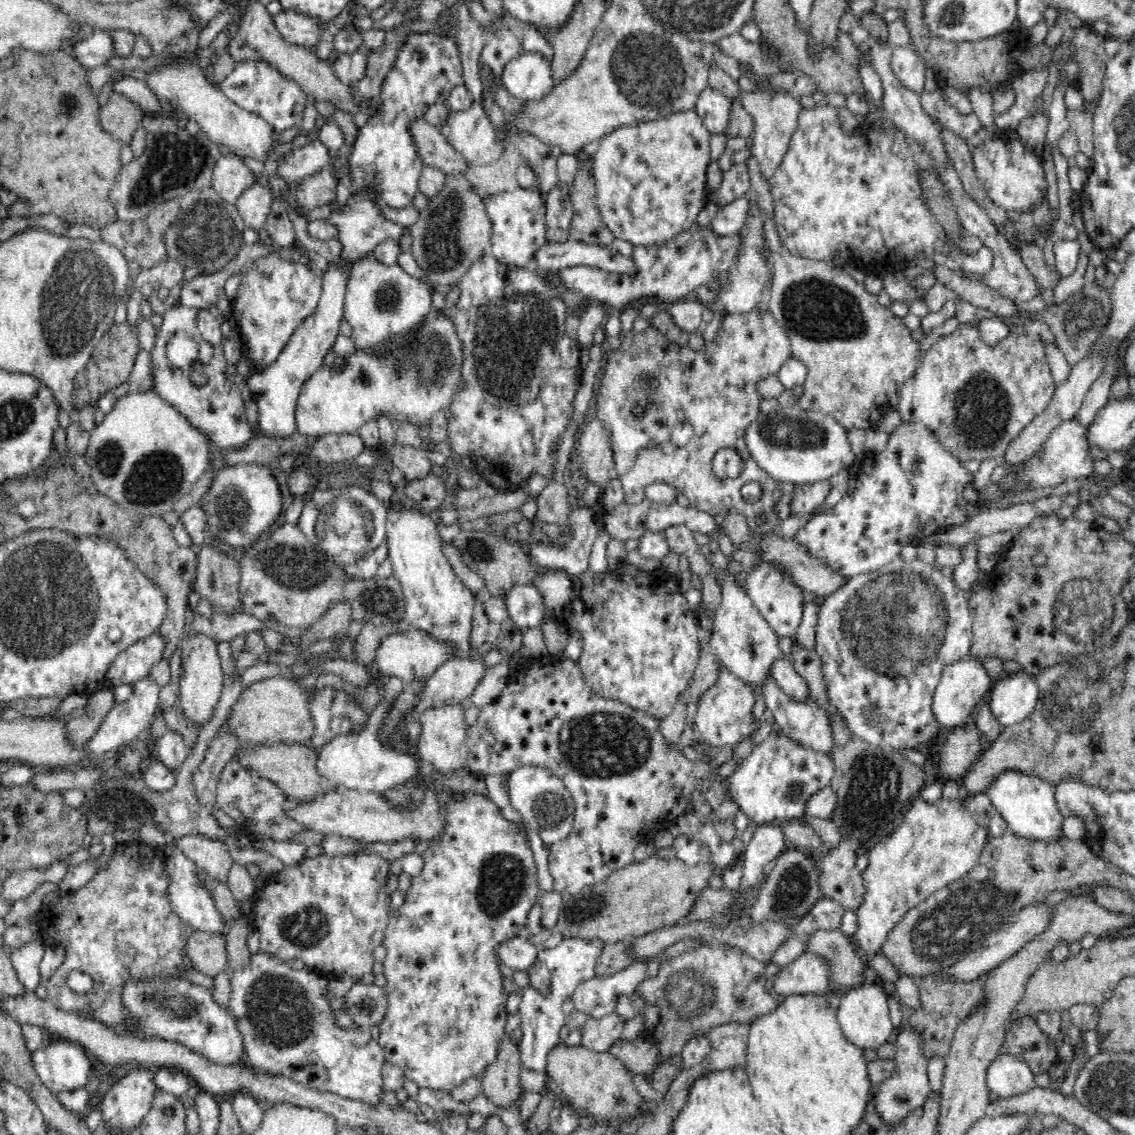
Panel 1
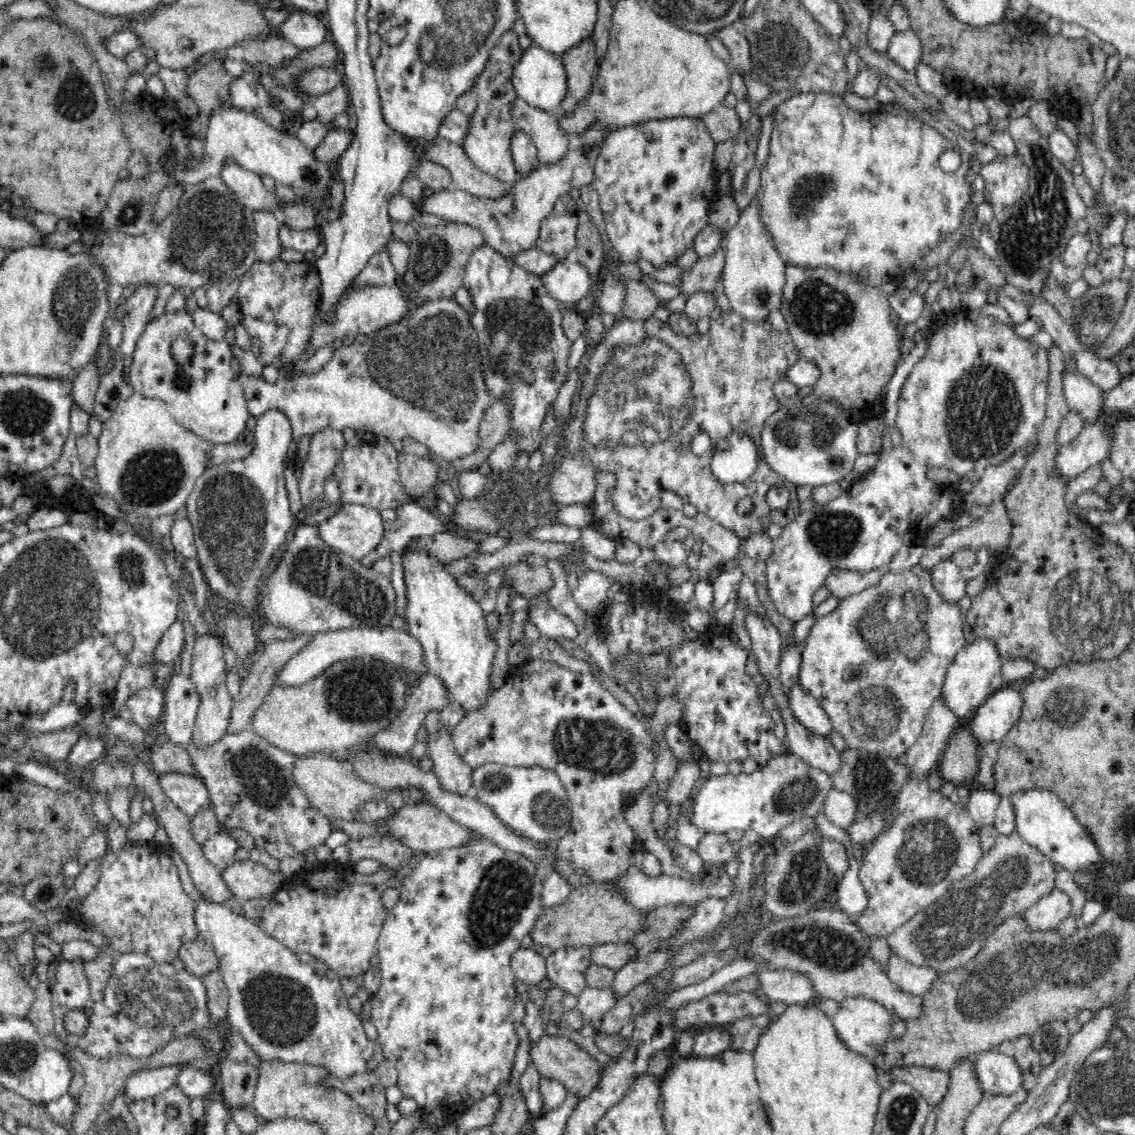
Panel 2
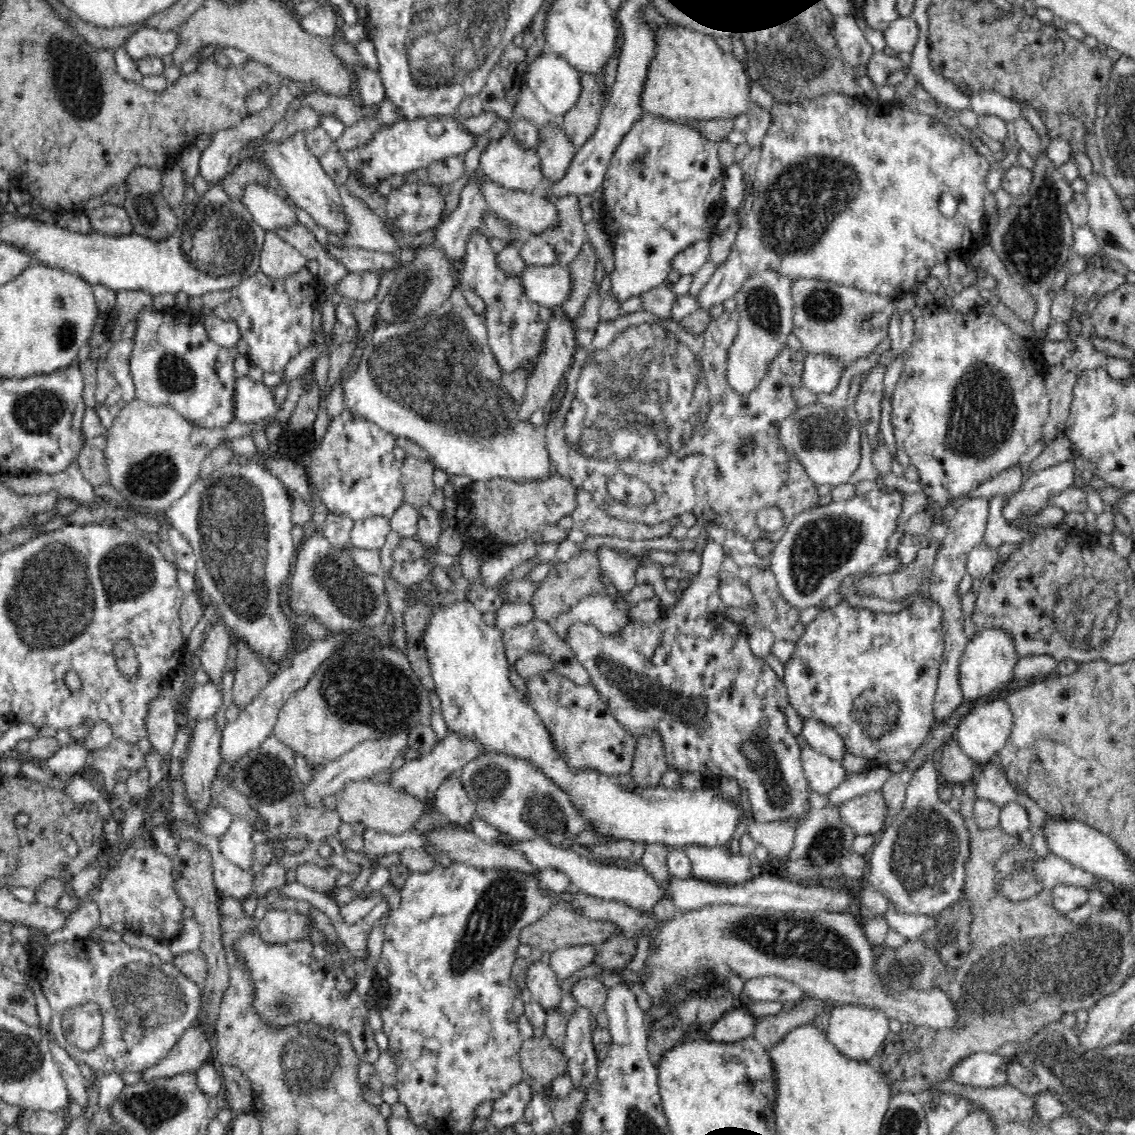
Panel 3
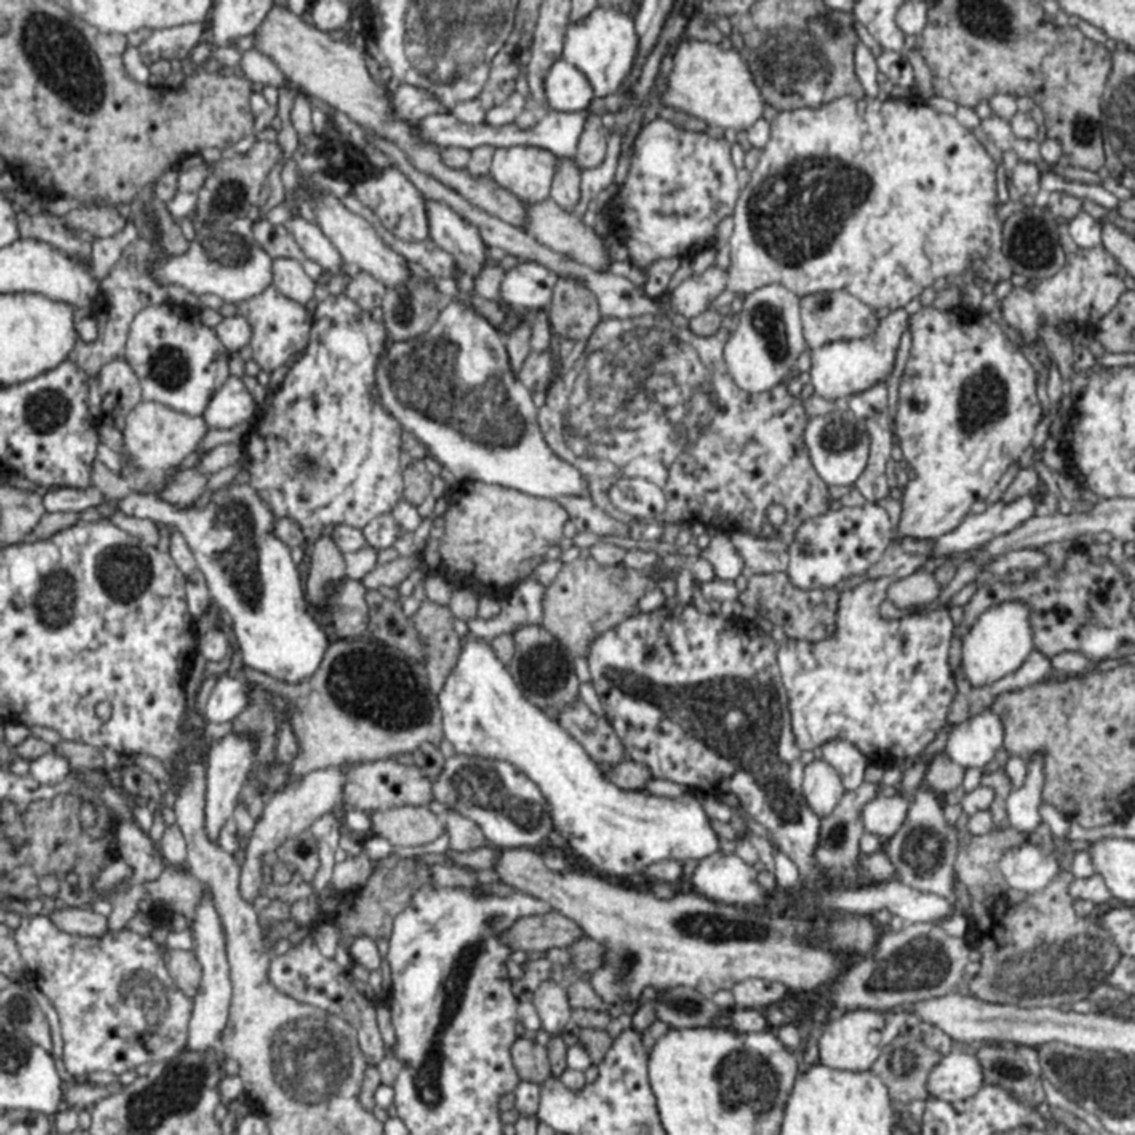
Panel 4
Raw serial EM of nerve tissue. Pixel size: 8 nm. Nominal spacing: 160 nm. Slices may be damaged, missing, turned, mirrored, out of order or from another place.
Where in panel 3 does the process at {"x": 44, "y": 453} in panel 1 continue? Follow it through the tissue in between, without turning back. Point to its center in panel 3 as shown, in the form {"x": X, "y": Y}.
{"x": 34, "y": 424}

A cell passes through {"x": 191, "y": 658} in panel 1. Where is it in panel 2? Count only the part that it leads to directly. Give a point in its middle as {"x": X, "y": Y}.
{"x": 208, "y": 665}

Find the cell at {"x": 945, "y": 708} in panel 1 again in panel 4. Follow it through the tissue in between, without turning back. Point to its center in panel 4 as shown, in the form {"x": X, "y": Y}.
{"x": 999, "y": 644}

